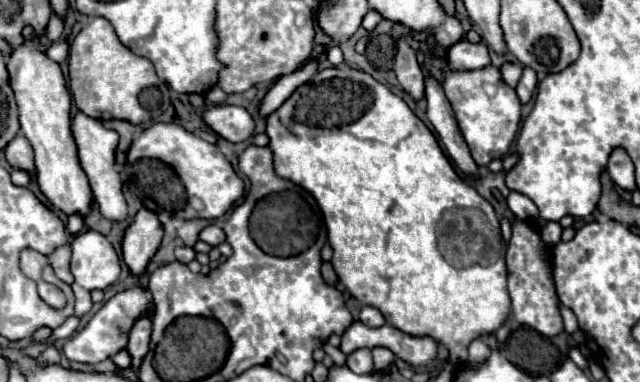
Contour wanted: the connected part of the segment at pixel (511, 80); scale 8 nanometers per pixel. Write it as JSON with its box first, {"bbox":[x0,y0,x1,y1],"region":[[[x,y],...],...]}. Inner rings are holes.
{"bbox":[500,63,522,87],"region":[[[504,63],[500,67],[502,71],[502,79],[510,85],[510,87],[516,87],[518,81],[520,81],[520,75],[522,75],[522,67],[518,63]]]}

